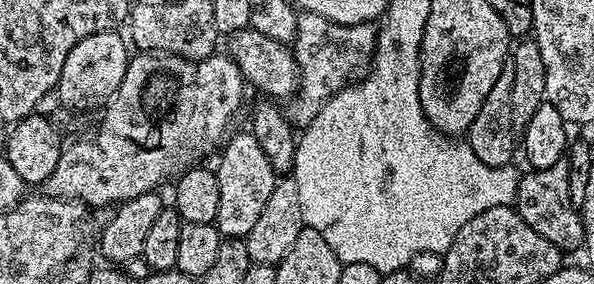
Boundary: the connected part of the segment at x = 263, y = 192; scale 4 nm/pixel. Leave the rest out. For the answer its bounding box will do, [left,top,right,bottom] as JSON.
[214,131,278,239]

